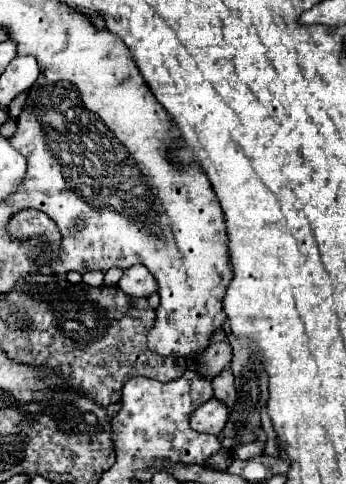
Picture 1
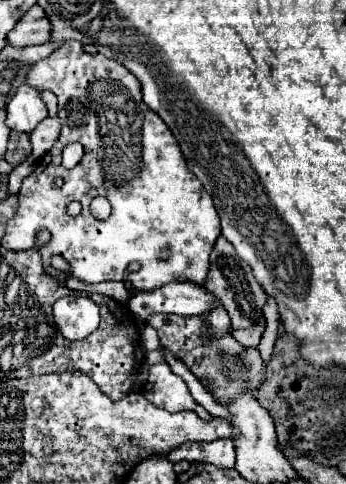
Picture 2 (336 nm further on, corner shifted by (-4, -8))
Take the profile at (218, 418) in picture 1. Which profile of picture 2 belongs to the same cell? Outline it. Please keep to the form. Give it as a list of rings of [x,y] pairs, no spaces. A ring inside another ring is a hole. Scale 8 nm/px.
[[[219,438],[213,442],[187,442],[177,446],[167,454],[167,460],[177,464],[181,460],[187,462],[203,462],[215,464],[221,468],[233,468],[235,464],[235,448],[231,438]]]

